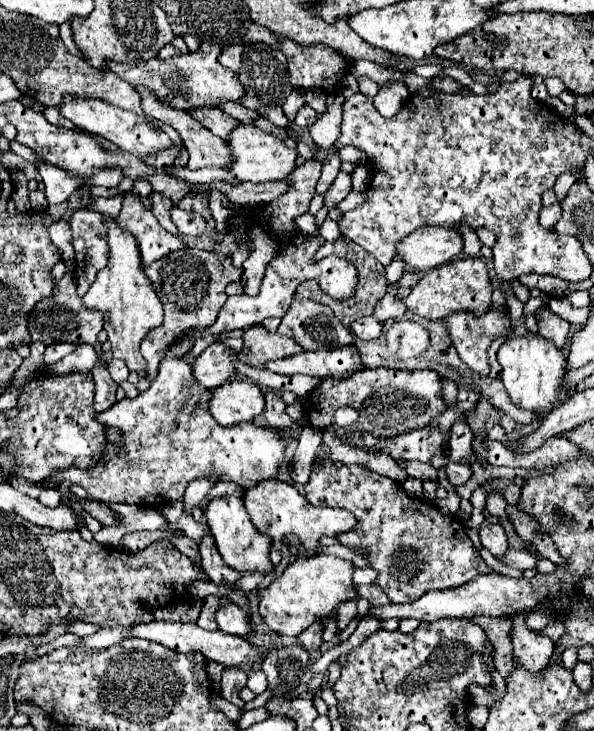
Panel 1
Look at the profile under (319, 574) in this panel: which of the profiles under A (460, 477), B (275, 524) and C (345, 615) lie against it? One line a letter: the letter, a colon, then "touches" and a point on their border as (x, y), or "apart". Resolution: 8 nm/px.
A: apart
B: touches (309, 556)
C: touches (342, 603)

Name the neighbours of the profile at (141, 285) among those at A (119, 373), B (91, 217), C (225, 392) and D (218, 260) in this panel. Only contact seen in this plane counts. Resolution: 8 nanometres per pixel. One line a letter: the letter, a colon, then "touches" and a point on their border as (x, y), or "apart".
A: touches (123, 361)
B: touches (107, 258)
C: apart
D: touches (151, 330)

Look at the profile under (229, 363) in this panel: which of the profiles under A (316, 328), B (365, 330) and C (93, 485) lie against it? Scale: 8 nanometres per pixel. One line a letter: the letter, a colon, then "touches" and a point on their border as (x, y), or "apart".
A: apart
B: apart
C: touches (197, 380)

